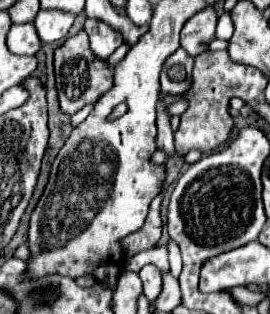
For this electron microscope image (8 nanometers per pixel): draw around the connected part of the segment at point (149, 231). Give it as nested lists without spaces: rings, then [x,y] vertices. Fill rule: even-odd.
[[[161,196],[153,198],[145,224],[137,232],[127,236],[127,240],[123,240],[123,248],[125,248],[127,256],[133,256],[141,250],[151,250],[157,246],[157,242],[161,238],[161,226],[163,226],[161,216],[159,216],[159,206],[161,206]]]

